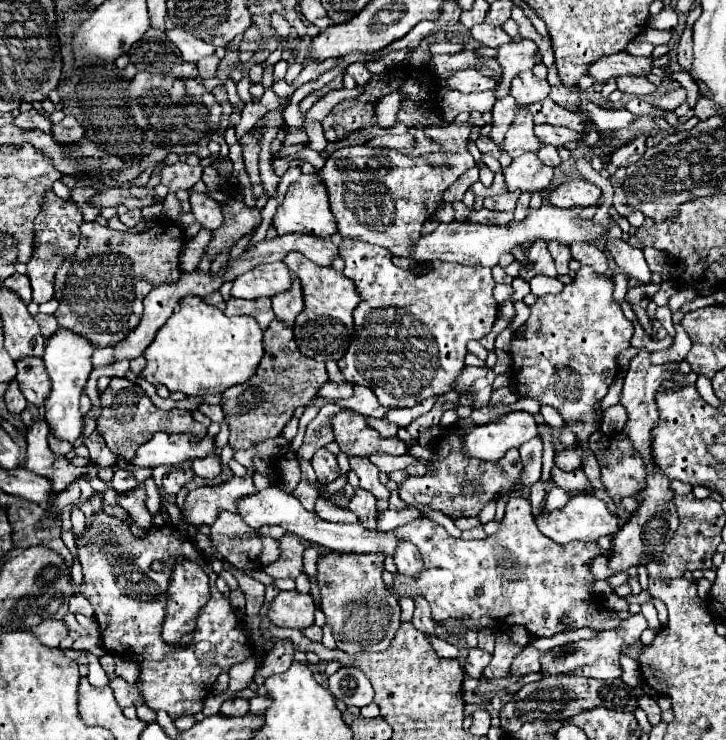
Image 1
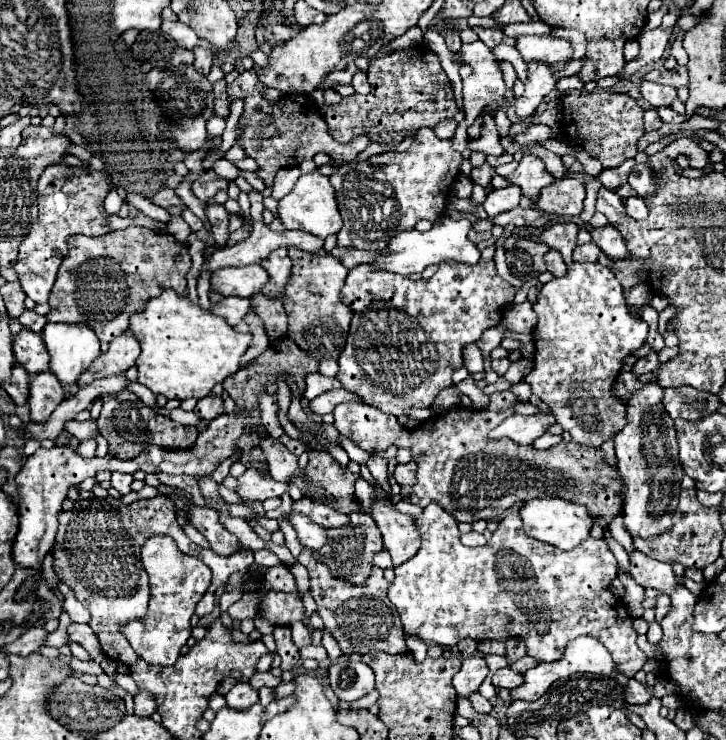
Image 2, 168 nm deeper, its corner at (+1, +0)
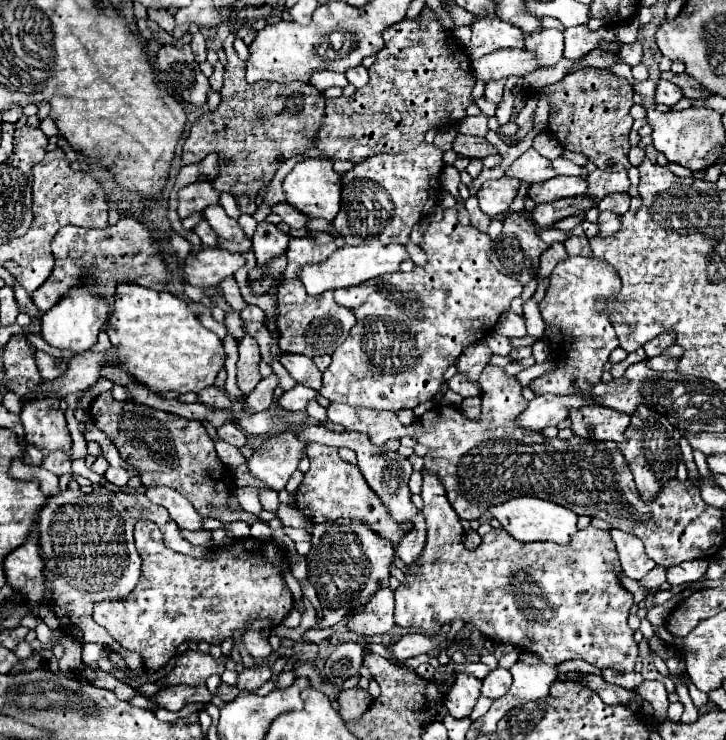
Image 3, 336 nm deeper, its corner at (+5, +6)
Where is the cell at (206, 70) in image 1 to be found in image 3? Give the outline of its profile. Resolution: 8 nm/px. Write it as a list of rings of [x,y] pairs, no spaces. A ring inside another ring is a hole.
[[[196,32],[196,34],[192,36],[190,46],[192,46],[192,52],[194,52],[194,56],[196,56],[196,62],[198,62],[198,64],[206,62],[206,42],[204,42],[204,36],[202,36],[200,32]]]

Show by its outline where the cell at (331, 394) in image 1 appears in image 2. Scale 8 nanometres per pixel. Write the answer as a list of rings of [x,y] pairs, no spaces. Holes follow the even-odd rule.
[[[314,372],[314,374],[306,376],[304,396],[308,400],[312,400],[314,396],[318,396],[318,394],[322,394],[326,390],[334,390],[334,388],[342,388],[342,384],[338,382],[338,378],[328,378],[328,376],[322,376],[320,372]]]

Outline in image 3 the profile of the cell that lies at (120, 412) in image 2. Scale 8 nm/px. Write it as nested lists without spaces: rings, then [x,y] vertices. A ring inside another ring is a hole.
[[[112,392],[100,394],[92,408],[90,416],[94,418],[96,426],[116,444],[120,450],[122,460],[128,464],[136,466],[140,470],[140,480],[144,486],[170,486],[184,494],[198,514],[202,516],[212,516],[222,522],[232,522],[232,520],[244,520],[248,524],[258,522],[258,518],[250,512],[230,512],[226,506],[228,490],[234,488],[234,482],[228,480],[230,476],[226,474],[224,464],[216,456],[214,442],[208,436],[206,428],[198,420],[188,420],[170,412],[154,410],[150,406],[126,400],[118,402],[112,398]],[[162,472],[164,476],[158,476]],[[208,502],[212,504],[212,510],[208,508]]]

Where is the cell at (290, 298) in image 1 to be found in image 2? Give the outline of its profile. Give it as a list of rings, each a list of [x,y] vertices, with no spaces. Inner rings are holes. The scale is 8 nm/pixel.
[[[278,248],[276,252],[270,252],[270,256],[266,260],[260,262],[262,268],[266,268],[270,280],[268,284],[262,288],[262,292],[266,296],[276,298],[278,290],[284,290],[286,280],[290,278],[290,256],[286,248]]]

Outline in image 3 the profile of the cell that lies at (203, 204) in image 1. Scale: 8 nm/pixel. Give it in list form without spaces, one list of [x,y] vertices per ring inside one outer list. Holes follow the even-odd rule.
[[[208,206],[204,212],[204,218],[216,232],[216,246],[230,250],[230,252],[246,252],[252,248],[252,242],[244,236],[242,228],[238,226],[236,220],[228,218],[224,208],[218,206]]]

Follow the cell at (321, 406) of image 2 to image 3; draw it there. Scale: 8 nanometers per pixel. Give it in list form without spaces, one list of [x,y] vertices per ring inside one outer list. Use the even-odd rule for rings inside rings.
[[[296,384],[290,392],[284,392],[282,398],[278,398],[276,406],[282,408],[282,410],[290,410],[290,412],[294,412],[294,410],[306,410],[308,402],[312,402],[316,398],[318,398],[316,390],[310,390],[310,388],[302,386],[302,384]]]

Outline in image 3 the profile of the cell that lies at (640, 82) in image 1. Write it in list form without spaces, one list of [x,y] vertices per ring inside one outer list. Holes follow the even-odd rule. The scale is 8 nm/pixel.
[[[658,80],[658,86],[656,86],[656,102],[658,104],[674,106],[680,98],[682,98],[682,90],[676,84],[672,84],[668,80]]]

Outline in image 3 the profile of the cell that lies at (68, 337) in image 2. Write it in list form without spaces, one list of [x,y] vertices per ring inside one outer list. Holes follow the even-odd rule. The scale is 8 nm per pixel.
[[[84,288],[70,290],[62,298],[62,302],[58,302],[58,306],[54,306],[46,314],[42,314],[42,318],[40,318],[42,338],[54,348],[68,350],[72,354],[82,354],[96,344],[104,320],[106,320],[106,304],[102,302],[102,298],[98,298],[96,294],[92,294]]]

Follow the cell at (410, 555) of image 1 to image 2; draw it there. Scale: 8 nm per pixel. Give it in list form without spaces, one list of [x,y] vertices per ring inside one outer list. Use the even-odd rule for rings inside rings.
[[[378,482],[370,486],[374,496],[372,518],[384,536],[384,548],[390,552],[394,566],[400,566],[420,550],[418,526],[412,516],[396,510],[396,506],[388,500],[388,492]]]

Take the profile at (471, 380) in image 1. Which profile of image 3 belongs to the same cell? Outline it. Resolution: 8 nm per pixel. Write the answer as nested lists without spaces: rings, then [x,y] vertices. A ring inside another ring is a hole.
[[[490,334],[490,336],[486,338],[486,342],[488,342],[490,350],[492,350],[494,354],[500,354],[500,356],[508,356],[510,350],[512,350],[510,340],[508,340],[506,336],[500,336],[500,334]]]

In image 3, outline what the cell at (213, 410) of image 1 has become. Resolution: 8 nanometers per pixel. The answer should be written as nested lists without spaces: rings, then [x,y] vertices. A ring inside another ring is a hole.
[[[208,386],[206,390],[198,392],[198,400],[202,404],[214,406],[214,408],[232,408],[232,400],[226,396],[224,390],[216,388],[216,386]]]

